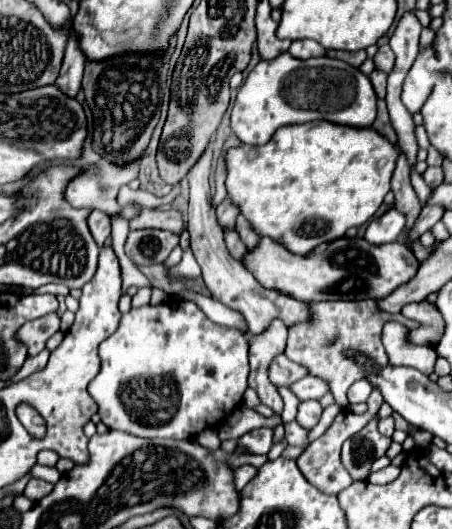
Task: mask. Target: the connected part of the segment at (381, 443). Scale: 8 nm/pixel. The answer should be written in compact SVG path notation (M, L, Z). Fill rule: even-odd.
M372 418L370 424L356 434L356 438L350 438L342 446L342 464L350 472L352 480L366 480L372 468L372 462L386 454L390 446L390 438L384 438L378 432L378 418Z

